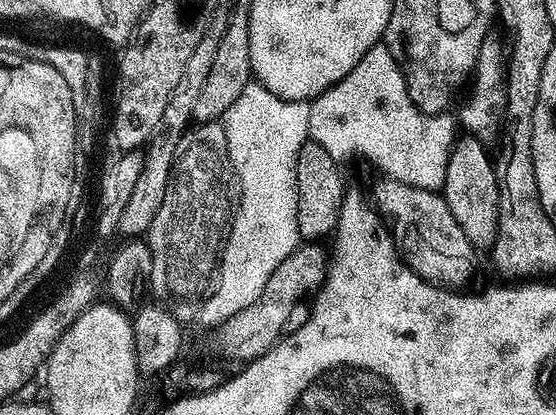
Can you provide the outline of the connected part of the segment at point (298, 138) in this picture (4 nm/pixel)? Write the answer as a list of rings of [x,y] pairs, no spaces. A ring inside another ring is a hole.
[[[251,81],[235,97],[235,105],[227,109],[223,116],[225,132],[227,133],[227,149],[229,150],[229,161],[233,164],[233,174],[236,182],[239,184],[239,195],[241,191],[241,203],[236,208],[235,214],[231,219],[231,230],[228,232],[225,246],[221,252],[221,262],[219,264],[219,287],[222,292],[226,291],[229,295],[238,295],[242,304],[253,303],[263,293],[263,285],[267,285],[267,277],[275,273],[275,269],[284,261],[287,256],[299,246],[299,236],[297,233],[297,174],[295,165],[299,157],[299,149],[309,139],[309,103],[305,101],[294,101],[291,99],[280,99],[275,93],[271,93],[267,88],[262,87],[260,83]]]

